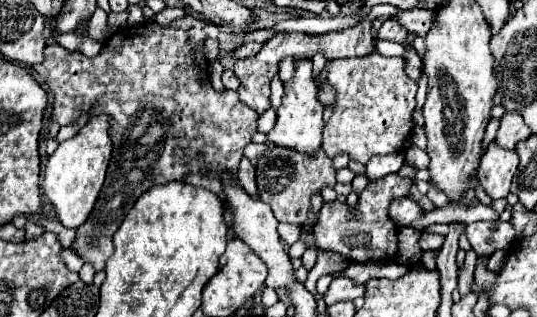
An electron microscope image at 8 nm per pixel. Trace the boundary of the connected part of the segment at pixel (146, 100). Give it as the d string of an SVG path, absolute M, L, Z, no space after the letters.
M183 17L183 19L177 19L173 21L169 27L161 27L157 23L143 23L143 25L137 25L137 27L125 27L117 33L113 33L113 37L109 41L105 41L101 53L93 59L81 55L79 51L69 51L61 45L47 45L45 49L45 59L43 63L37 63L33 69L41 75L41 79L49 85L49 89L53 91L55 95L55 101L53 101L53 119L59 123L59 125L69 125L71 121L75 121L83 111L89 111L93 115L97 113L107 113L111 115L111 141L113 141L113 155L111 155L111 163L109 163L109 169L107 169L107 179L105 179L105 185L99 193L99 199L93 207L93 213L87 217L87 223L83 223L79 229L77 229L77 235L75 235L75 241L73 241L73 247L71 251L81 257L85 263L91 263L95 267L95 271L103 271L105 269L105 263L107 259L113 255L113 235L115 231L119 229L119 225L123 223L123 219L127 217L127 197L129 197L129 209L133 207L133 203L139 199L141 193L145 193L147 189L151 189L153 185L165 185L169 181L185 181L185 183L191 183L191 185L197 185L197 187L203 187L203 189L209 189L213 193L217 193L221 199L223 199L223 193L221 193L221 181L219 181L219 175L221 171L229 169L229 171L237 171L237 165L243 157L243 149L251 143L251 137L253 133L257 131L257 119L259 115L243 105L237 97L237 91L225 91L225 93L219 93L211 87L209 83L209 75L207 75L207 61L205 61L205 53L203 53L203 43L207 37L217 37L219 35L219 27L213 25L213 23L207 23L207 21L199 21L199 19L193 19L193 17Z

